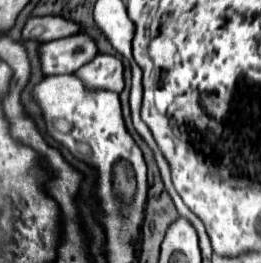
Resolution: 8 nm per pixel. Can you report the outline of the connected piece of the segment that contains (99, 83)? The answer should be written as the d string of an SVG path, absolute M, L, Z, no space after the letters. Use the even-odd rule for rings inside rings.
M98 54L92 62L82 66L76 76L80 76L90 90L124 90L124 64L110 54Z

